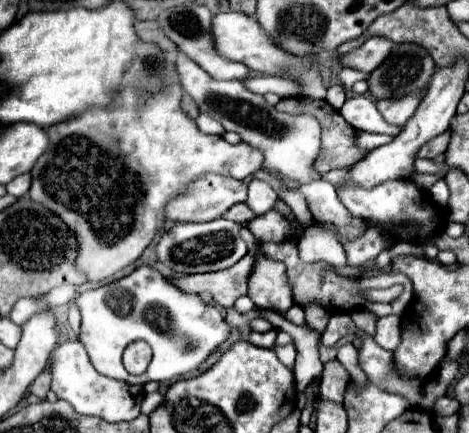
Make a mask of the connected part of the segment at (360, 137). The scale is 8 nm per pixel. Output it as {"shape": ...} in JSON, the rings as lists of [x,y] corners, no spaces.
{"shape":[[[359,132],[359,134],[355,136],[357,146],[363,148],[363,150],[367,150],[367,152],[375,150],[375,148],[381,146],[381,144],[387,144],[389,140],[393,140],[393,136],[377,136],[377,134],[367,134],[367,132]]]}

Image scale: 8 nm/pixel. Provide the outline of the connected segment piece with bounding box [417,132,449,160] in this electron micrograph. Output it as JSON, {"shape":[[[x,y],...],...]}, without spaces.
{"shape":[[[449,132],[439,134],[437,138],[429,140],[425,146],[419,148],[417,158],[431,158],[431,160],[433,160],[435,156],[439,156],[439,154],[443,154],[443,152],[447,150],[447,142],[449,142]]]}

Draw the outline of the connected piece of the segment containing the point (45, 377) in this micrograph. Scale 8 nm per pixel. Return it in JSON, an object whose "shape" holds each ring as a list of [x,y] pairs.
{"shape":[[[45,370],[41,376],[37,376],[37,380],[35,380],[33,386],[31,386],[31,392],[33,392],[37,398],[45,398],[47,390],[49,390],[49,370]]]}

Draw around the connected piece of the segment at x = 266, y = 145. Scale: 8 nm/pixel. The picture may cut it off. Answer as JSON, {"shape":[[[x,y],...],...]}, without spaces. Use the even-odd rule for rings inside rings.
{"shape":[[[185,54],[177,58],[177,72],[181,88],[193,98],[199,112],[219,120],[225,130],[237,132],[243,142],[259,148],[265,156],[265,168],[279,170],[281,174],[299,180],[301,184],[317,180],[321,174],[313,170],[313,160],[319,154],[321,128],[313,116],[307,114],[279,114],[261,94],[245,88],[245,80],[215,80],[201,70]]]}

